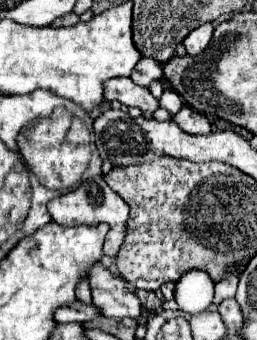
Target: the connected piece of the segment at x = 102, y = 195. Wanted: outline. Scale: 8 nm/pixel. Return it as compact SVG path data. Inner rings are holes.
M96 176L92 180L86 180L82 182L76 190L64 194L64 196L58 196L54 200L50 200L48 204L48 212L52 216L52 220L56 224L86 224L86 226L96 226L96 224L108 224L110 230L108 230L108 236L106 236L106 242L103 245L103 253L108 256L114 256L116 252L120 250L122 242L124 242L124 236L126 236L126 222L128 222L128 204L108 188L108 184L104 182L102 176Z

